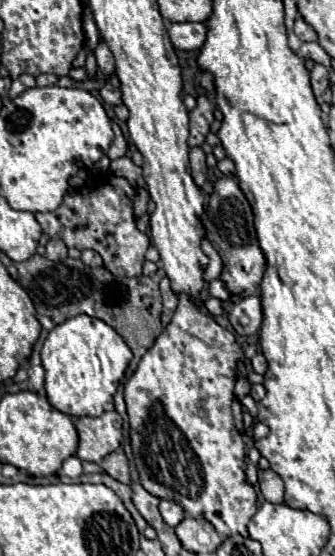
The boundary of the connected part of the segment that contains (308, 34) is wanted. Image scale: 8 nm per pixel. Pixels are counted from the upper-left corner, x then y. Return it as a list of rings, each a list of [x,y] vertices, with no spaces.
[[[296,18],[294,32],[296,32],[296,36],[298,36],[300,40],[304,40],[304,42],[316,42],[316,40],[318,40],[316,30],[314,30],[304,18]]]

